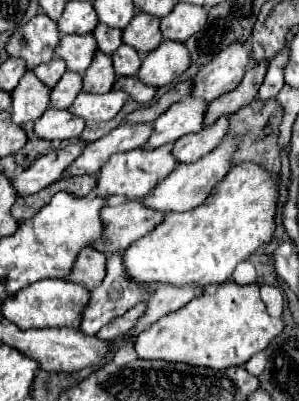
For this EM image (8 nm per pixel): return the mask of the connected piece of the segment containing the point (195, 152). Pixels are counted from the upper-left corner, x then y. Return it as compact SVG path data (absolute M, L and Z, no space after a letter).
M221 116L215 124L205 126L195 134L181 136L173 148L177 162L195 162L201 156L205 156L209 150L213 150L225 138L229 130L229 120L231 120L229 116Z

